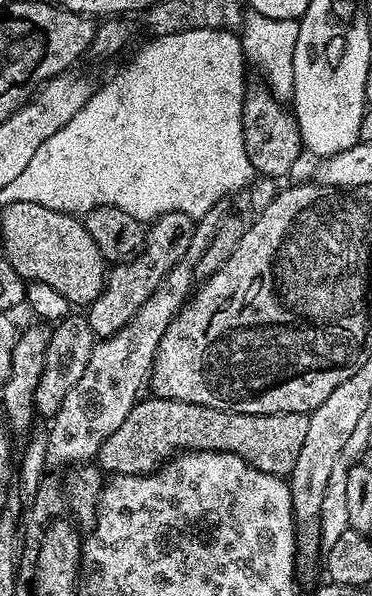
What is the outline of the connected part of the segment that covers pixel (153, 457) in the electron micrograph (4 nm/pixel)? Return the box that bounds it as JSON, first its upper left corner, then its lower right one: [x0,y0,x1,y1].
[98,397,308,477]

